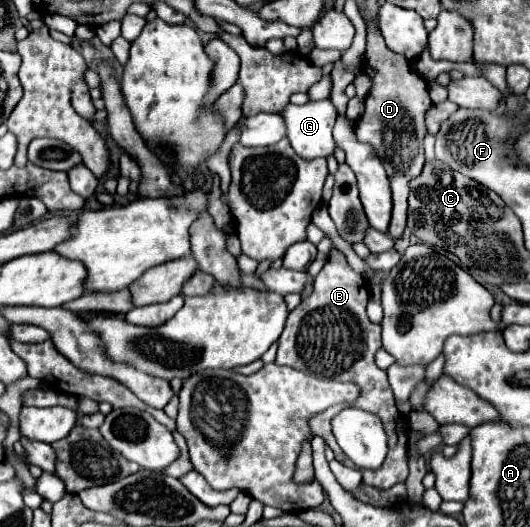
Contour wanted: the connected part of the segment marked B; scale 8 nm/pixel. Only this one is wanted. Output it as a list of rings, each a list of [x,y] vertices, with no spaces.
[[[332,249],[326,265],[314,279],[314,291],[310,297],[288,315],[286,327],[280,335],[280,347],[276,355],[278,365],[288,365],[308,375],[336,381],[352,381],[360,385],[362,393],[354,407],[370,411],[380,417],[384,431],[388,435],[388,455],[380,469],[368,471],[360,469],[362,481],[372,487],[388,489],[408,477],[408,437],[410,427],[406,417],[402,417],[394,405],[394,395],[386,377],[386,371],[378,369],[374,363],[380,343],[380,327],[374,325],[366,315],[368,303],[368,283],[362,275],[350,269],[346,257]]]

